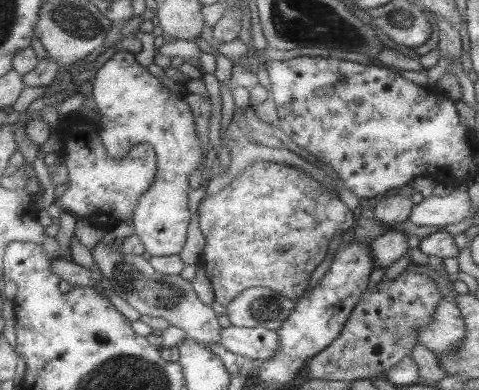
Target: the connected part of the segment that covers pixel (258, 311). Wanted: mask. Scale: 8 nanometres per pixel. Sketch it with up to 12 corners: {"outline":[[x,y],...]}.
{"outline":[[257,285],[233,298],[227,316],[236,327],[276,331],[295,304]]}

